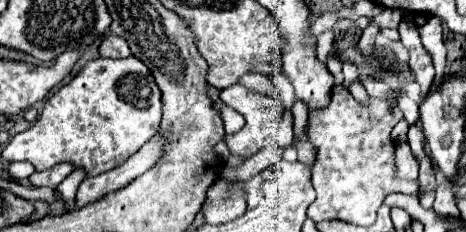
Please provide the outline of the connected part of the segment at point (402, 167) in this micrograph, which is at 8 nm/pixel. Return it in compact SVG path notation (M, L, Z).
M402 142L396 146L396 168L398 168L398 174L406 180L416 180L418 178L418 160L416 156L412 154L410 150L410 144L408 142Z

